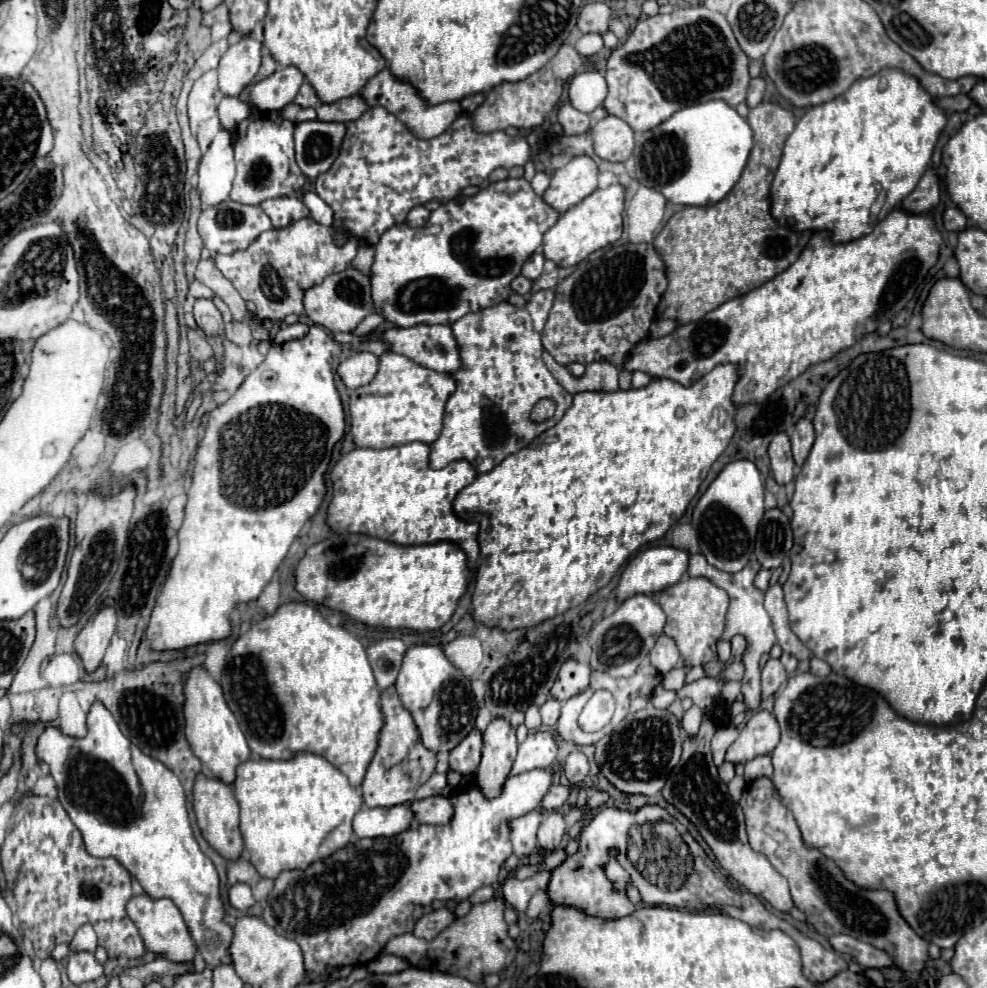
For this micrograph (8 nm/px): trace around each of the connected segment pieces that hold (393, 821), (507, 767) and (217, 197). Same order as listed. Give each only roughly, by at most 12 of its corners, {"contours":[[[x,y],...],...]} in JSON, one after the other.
{"contours":[[[411,802],[361,808],[359,838],[393,838],[411,828]],[[493,720],[475,772],[485,798],[497,798],[517,754],[515,728]],[[219,130],[199,164],[199,196],[215,206],[235,178],[233,134]]]}

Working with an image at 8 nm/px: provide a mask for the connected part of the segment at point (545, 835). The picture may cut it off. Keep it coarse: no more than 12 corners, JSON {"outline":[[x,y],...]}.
{"outline":[[547,812],[539,846],[553,852],[565,838],[563,814]]}

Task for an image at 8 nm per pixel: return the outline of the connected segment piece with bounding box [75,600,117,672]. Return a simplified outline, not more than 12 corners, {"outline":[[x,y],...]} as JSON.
{"outline":[[113,604],[89,618],[75,638],[75,650],[87,672],[103,660],[117,616]]}

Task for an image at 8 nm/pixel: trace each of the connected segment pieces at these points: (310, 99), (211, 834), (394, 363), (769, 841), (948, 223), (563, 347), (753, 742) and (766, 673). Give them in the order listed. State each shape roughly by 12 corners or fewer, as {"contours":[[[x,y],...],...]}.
{"contours":[[[309,82],[301,86],[295,104],[317,108],[321,104]],[[197,776],[193,810],[203,838],[225,860],[245,846],[233,788]],[[393,352],[349,396],[359,448],[431,444],[453,378]],[[771,778],[739,804],[749,846],[789,880],[819,934],[849,934],[915,972],[927,942],[889,890],[865,890],[817,848]],[[959,208],[943,212],[943,226],[949,232],[961,232],[967,218]],[[651,244],[557,284],[543,348],[623,366],[667,288]],[[755,712],[725,760],[745,764],[781,740],[773,712]],[[769,658],[761,672],[763,698],[787,680],[779,660]]]}

